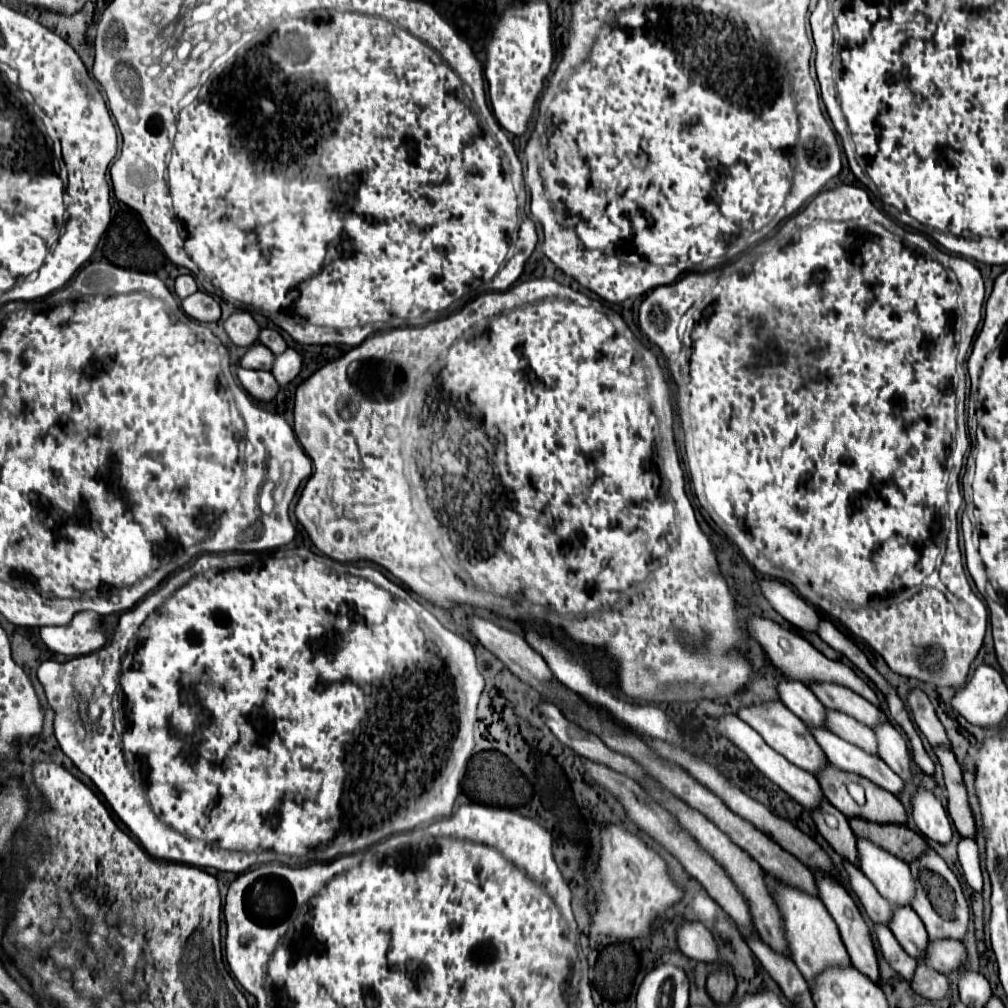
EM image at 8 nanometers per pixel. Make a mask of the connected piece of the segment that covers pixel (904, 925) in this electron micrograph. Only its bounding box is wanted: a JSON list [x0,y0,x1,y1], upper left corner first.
[889,906,929,960]

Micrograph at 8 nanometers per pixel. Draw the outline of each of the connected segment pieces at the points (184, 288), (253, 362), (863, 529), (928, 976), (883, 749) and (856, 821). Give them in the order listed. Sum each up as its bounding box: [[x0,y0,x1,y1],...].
[[175,274,197,298],[241,342,275,370],[639,184,987,688],[911,962,949,1000],[873,722,911,782],[849,818,927,862]]

